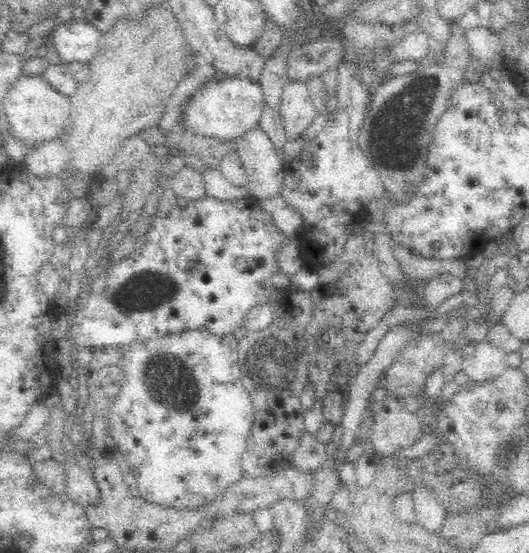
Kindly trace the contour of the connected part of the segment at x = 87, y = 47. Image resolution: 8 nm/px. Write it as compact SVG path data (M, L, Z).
M69 19L63 23L60 22L53 30L50 52L54 52L56 58L66 64L89 63L98 52L101 34L102 32L99 29L84 19Z

